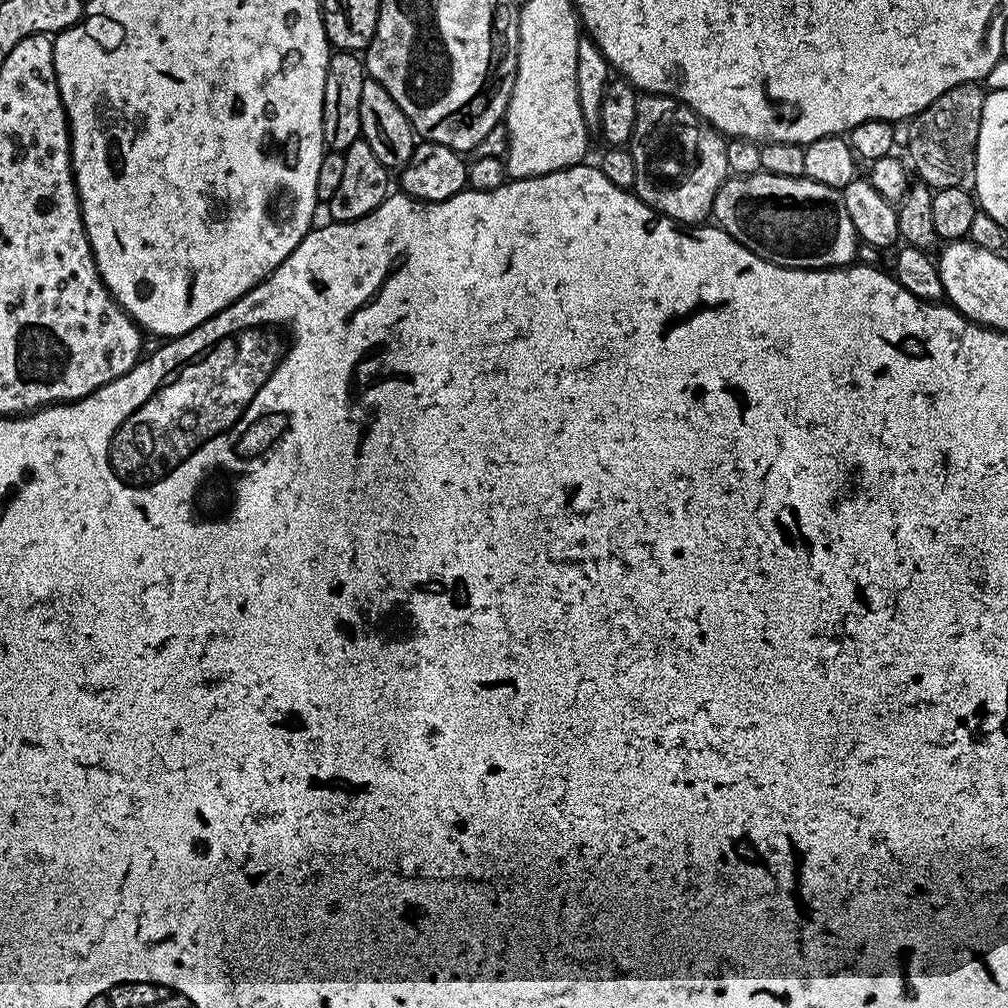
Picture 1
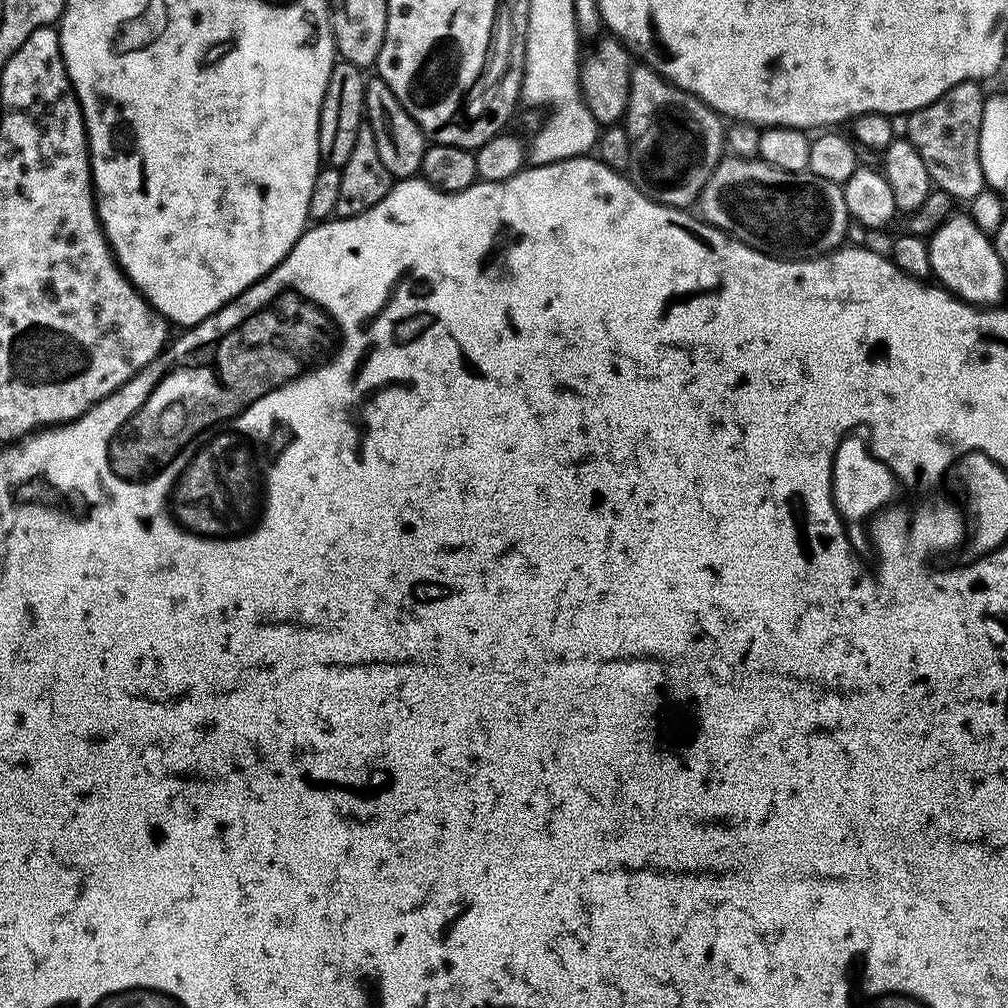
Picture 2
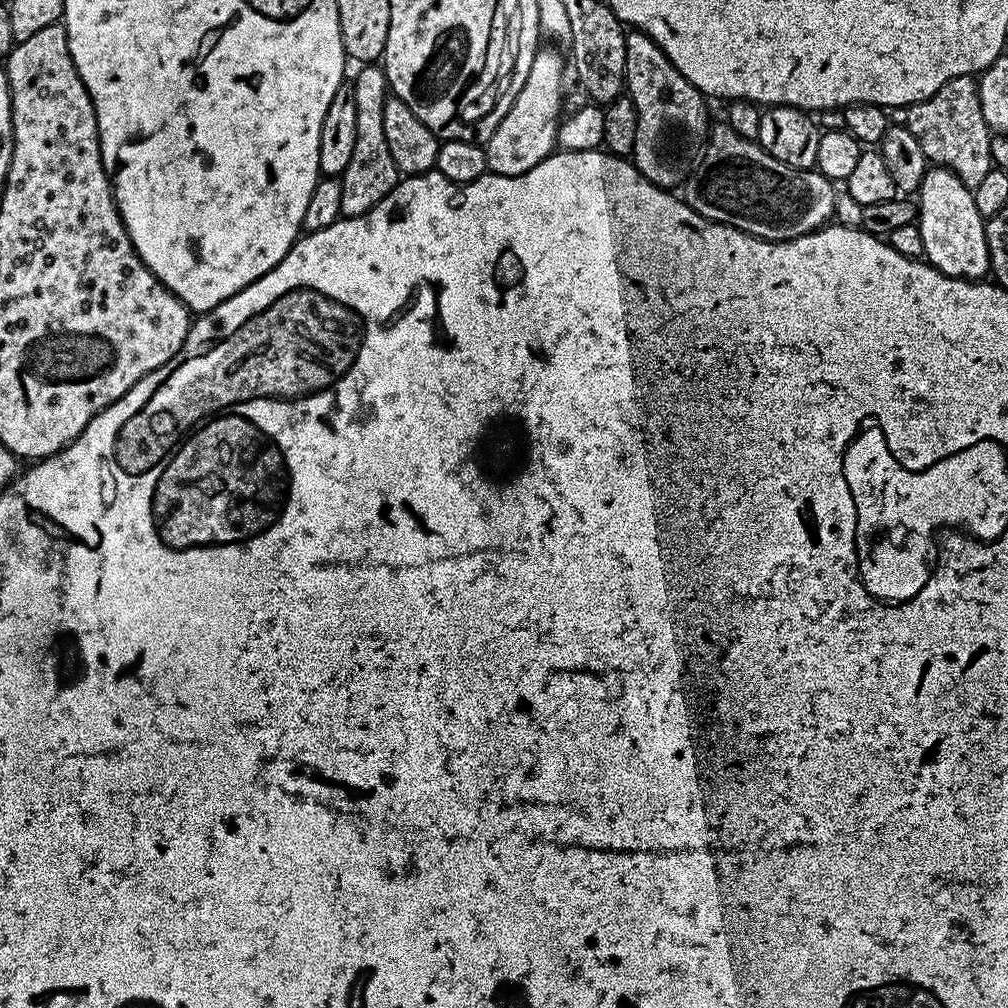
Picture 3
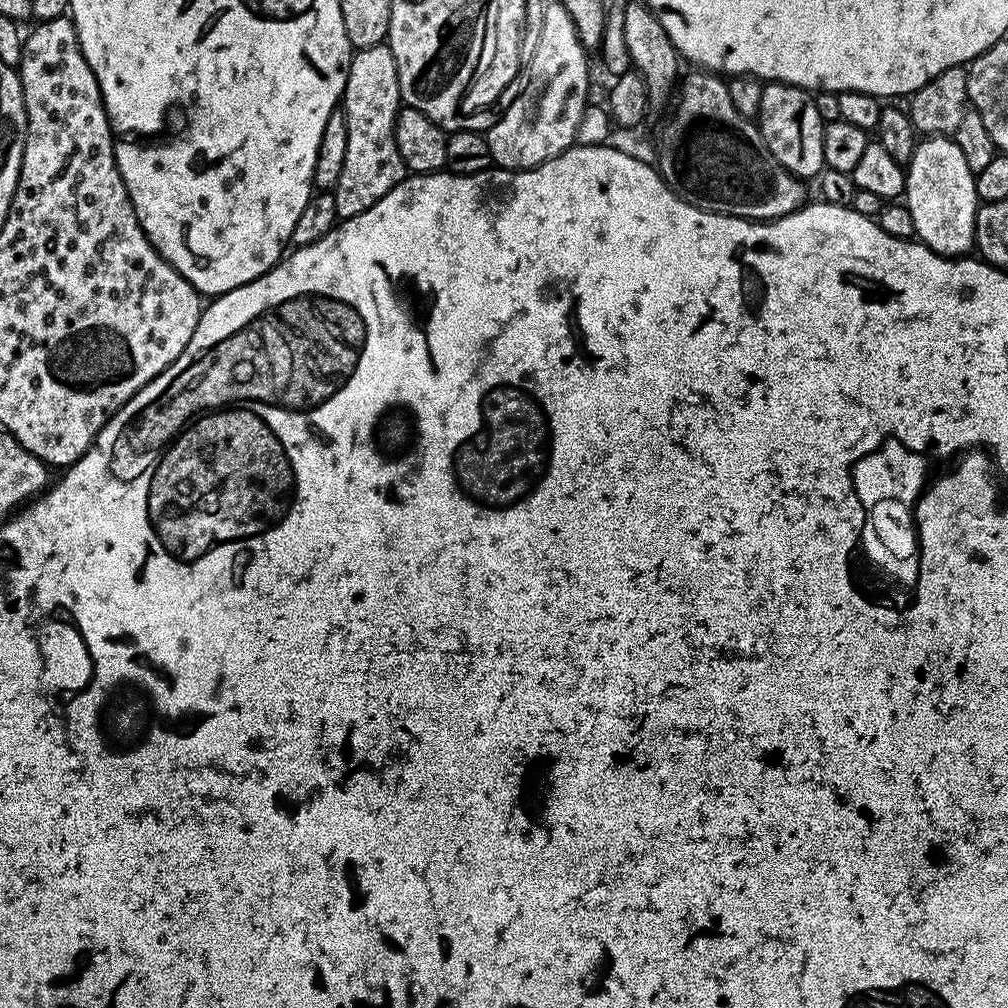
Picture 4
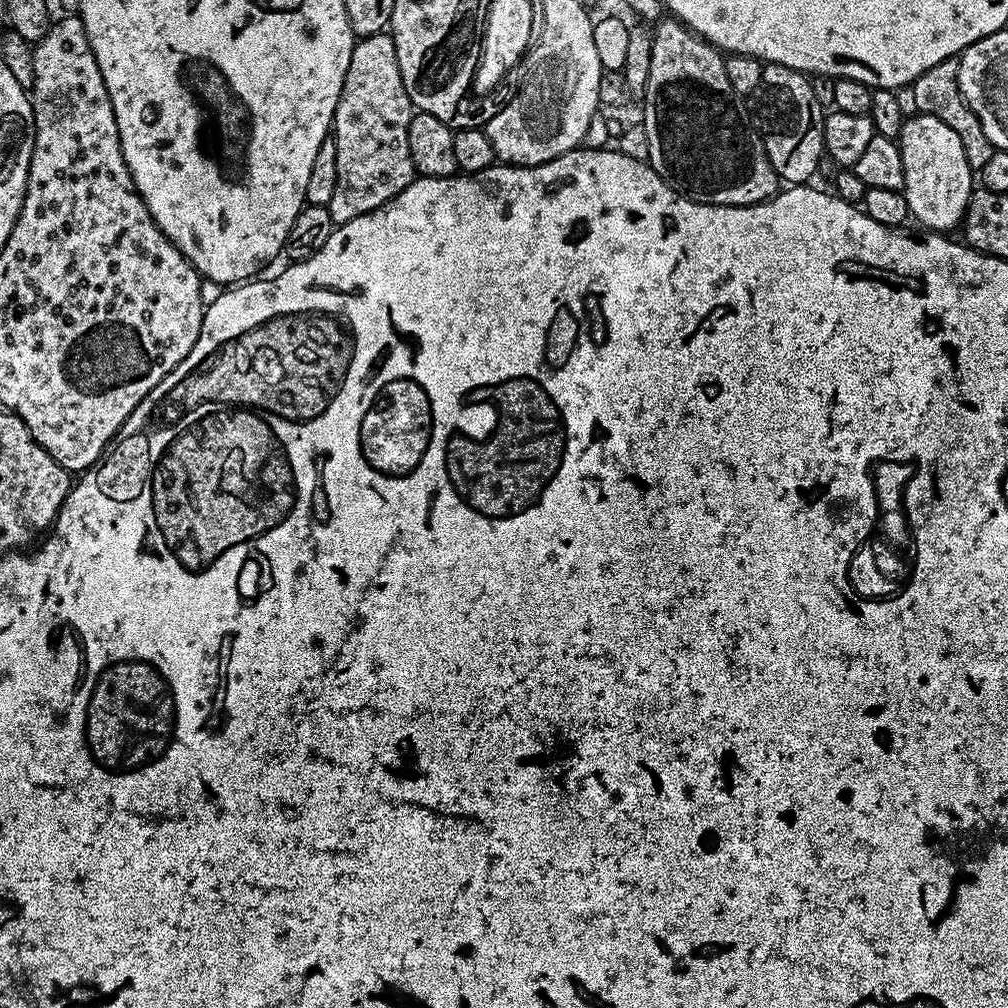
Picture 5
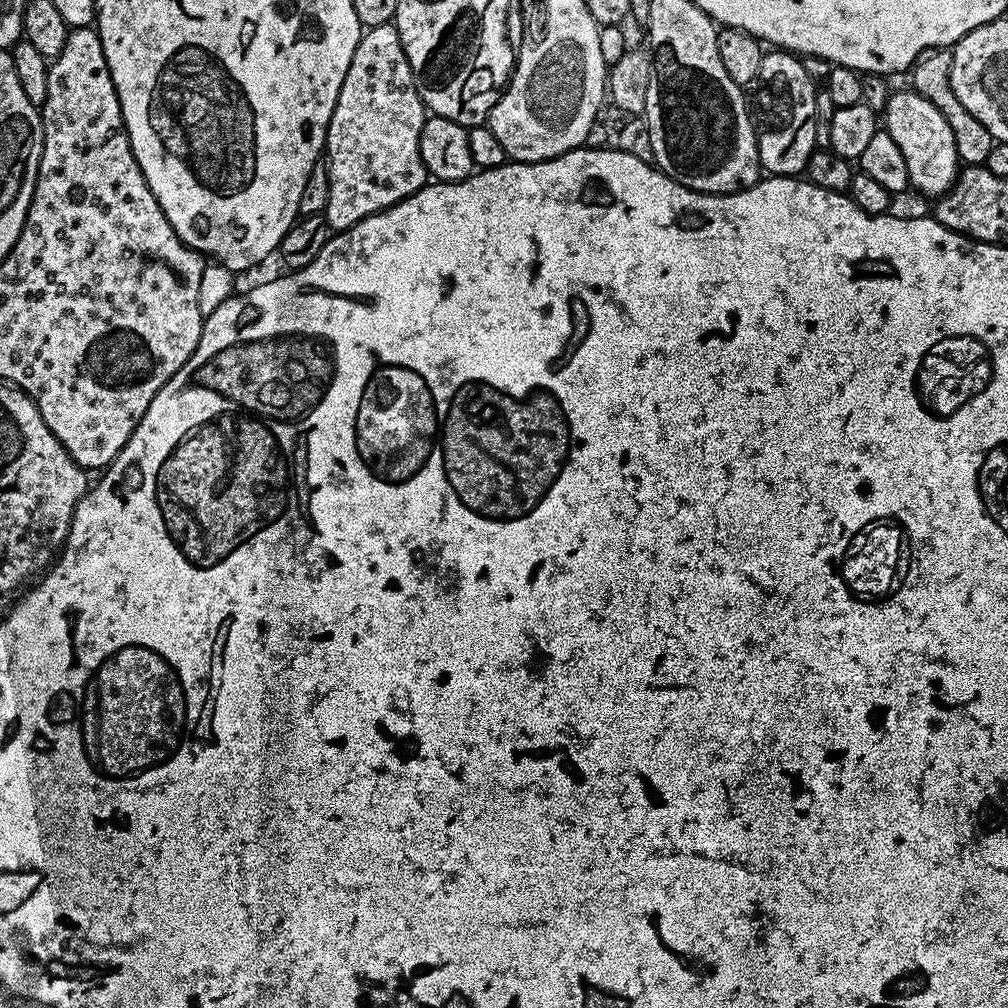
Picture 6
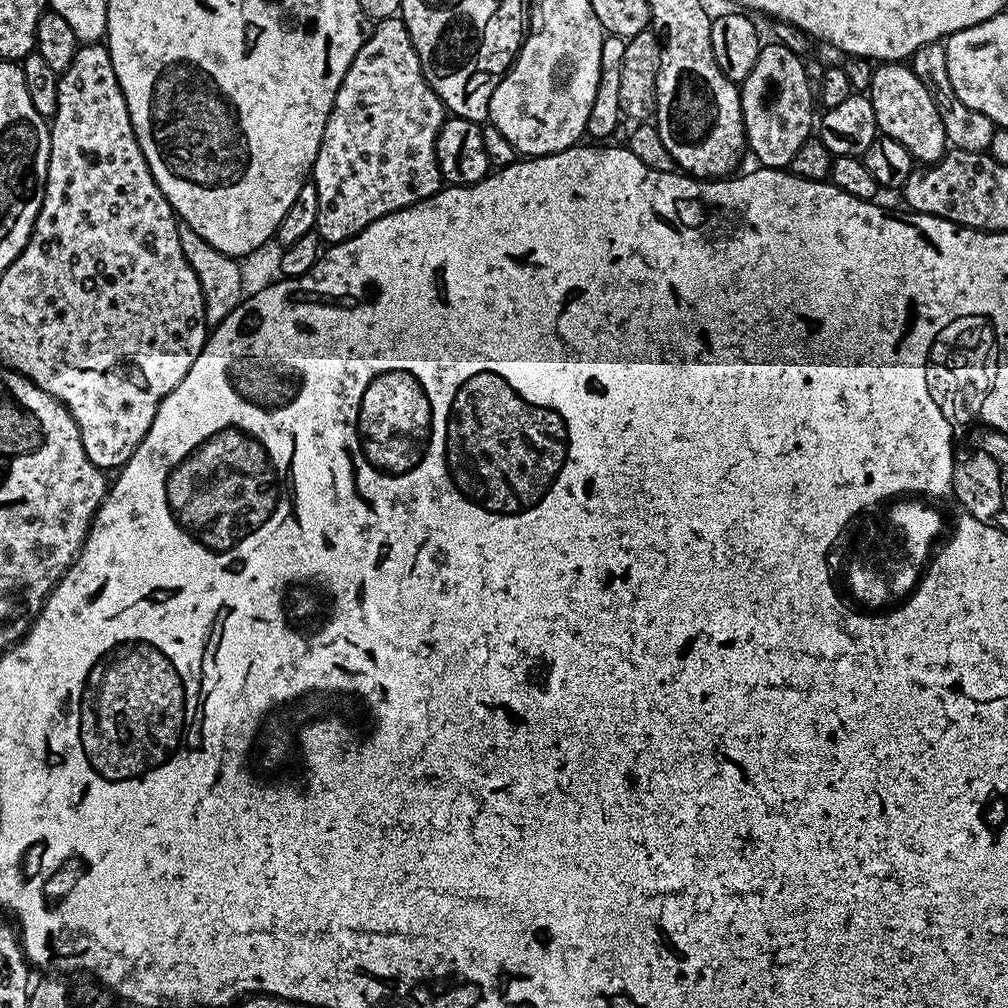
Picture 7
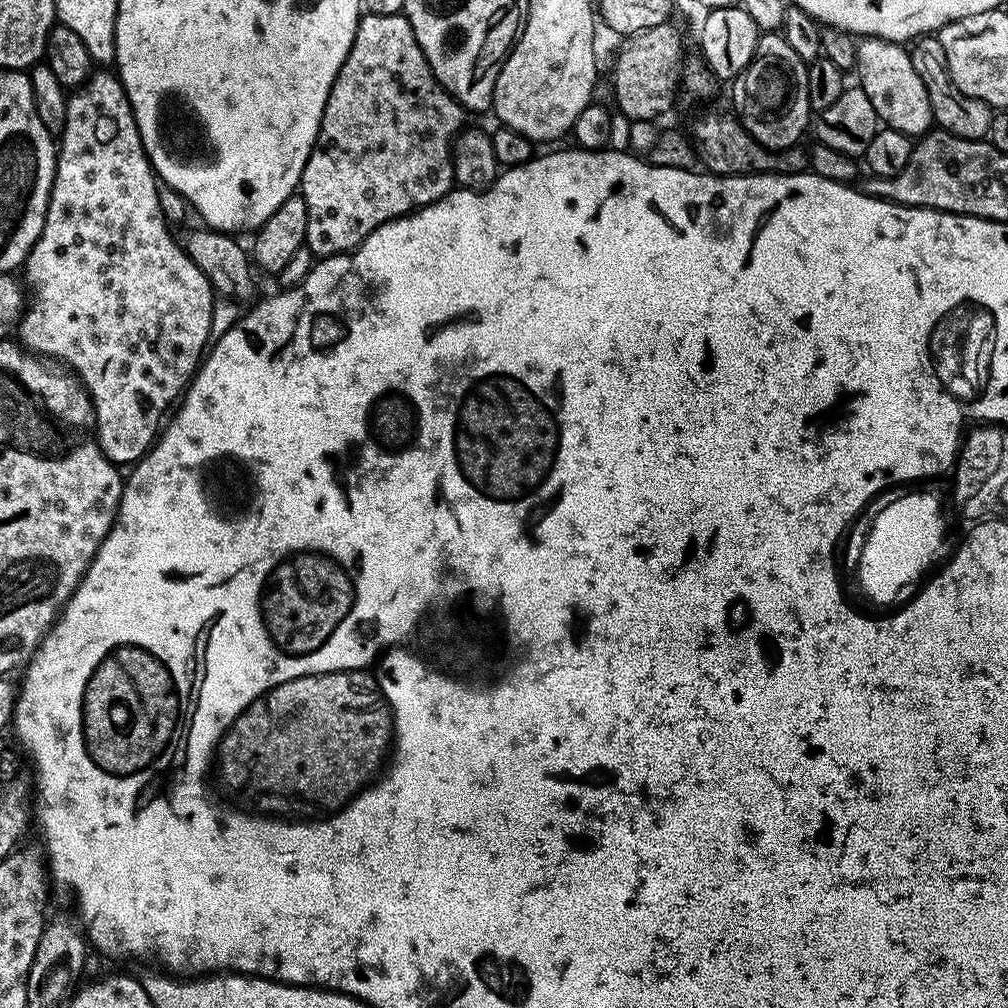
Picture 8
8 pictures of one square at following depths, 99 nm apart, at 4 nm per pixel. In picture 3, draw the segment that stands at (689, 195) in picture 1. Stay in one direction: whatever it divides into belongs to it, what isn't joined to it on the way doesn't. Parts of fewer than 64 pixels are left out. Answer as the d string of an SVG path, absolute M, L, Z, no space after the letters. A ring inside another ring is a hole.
M635 30L626 35L624 86L637 114L631 159L651 184L665 190L675 189L675 184L677 187L686 176L680 169L684 159L705 143L710 131L708 108L704 105L706 97L672 65L646 33Z

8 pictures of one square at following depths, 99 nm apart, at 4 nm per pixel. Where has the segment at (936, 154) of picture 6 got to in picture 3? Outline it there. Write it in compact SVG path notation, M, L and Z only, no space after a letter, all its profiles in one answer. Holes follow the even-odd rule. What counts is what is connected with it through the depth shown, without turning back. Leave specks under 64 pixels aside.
M929 167L922 178L918 193L918 223L922 230L924 256L932 267L947 276L973 282L983 281L989 275L985 217L980 216L978 206L974 206L972 189L948 168Z

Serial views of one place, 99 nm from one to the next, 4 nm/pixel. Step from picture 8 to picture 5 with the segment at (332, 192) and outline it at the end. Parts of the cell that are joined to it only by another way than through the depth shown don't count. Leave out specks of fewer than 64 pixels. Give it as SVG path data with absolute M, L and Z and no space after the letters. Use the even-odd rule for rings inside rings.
M382 31L357 39L330 129L338 154L338 183L334 185L334 198L326 205L333 225L374 211L417 179L408 137L413 115L412 99L406 94L406 86L402 86L398 50L394 50L391 35Z

